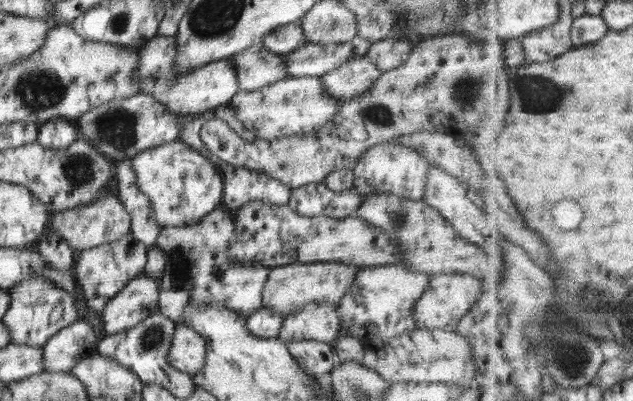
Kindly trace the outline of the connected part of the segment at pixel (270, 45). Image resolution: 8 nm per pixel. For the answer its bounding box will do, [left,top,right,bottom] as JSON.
[261,23,308,56]

